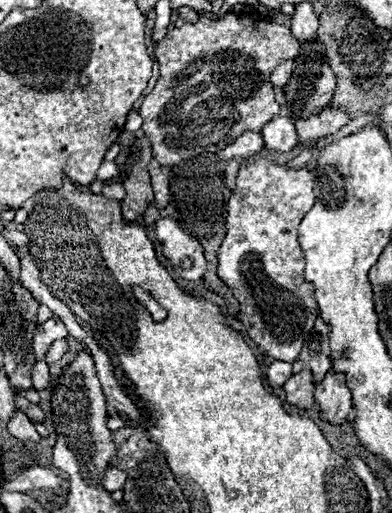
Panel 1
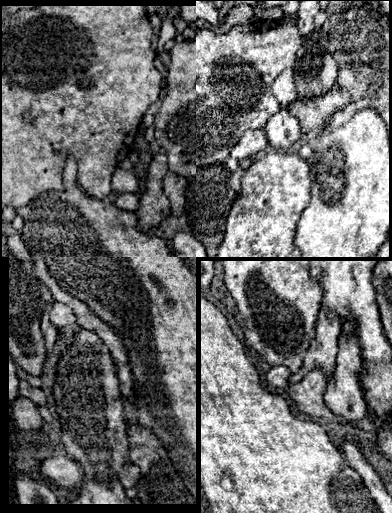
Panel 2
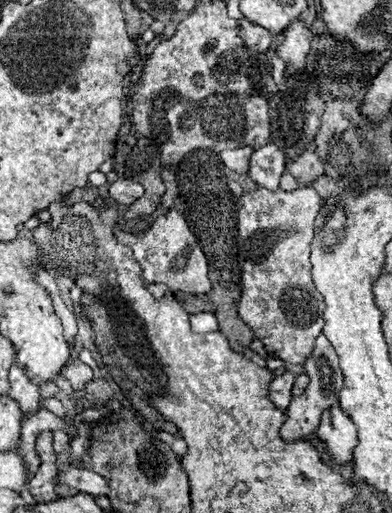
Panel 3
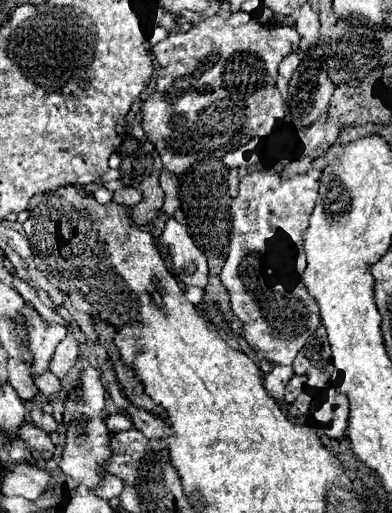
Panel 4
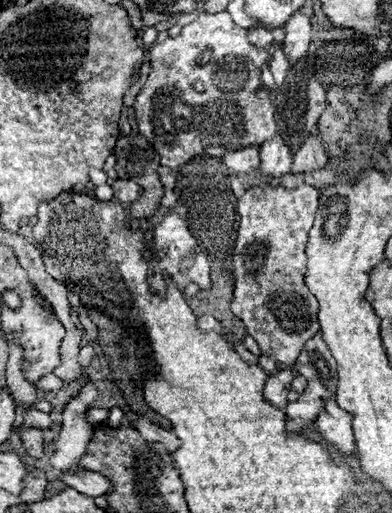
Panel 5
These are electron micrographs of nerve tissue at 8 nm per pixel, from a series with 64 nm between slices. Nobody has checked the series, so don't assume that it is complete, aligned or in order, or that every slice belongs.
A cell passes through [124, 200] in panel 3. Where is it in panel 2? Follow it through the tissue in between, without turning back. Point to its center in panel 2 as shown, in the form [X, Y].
[127, 202]

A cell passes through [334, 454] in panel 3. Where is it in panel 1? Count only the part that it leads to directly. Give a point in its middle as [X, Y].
[334, 398]

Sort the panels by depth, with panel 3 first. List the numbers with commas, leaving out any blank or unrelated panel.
3, 5, 4, 1, 2

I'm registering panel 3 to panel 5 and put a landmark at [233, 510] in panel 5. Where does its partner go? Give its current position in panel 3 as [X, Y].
[232, 506]

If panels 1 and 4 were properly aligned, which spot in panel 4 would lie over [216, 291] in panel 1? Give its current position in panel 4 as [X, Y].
[217, 299]

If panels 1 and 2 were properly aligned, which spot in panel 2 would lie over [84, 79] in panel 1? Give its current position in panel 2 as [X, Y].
[84, 83]

